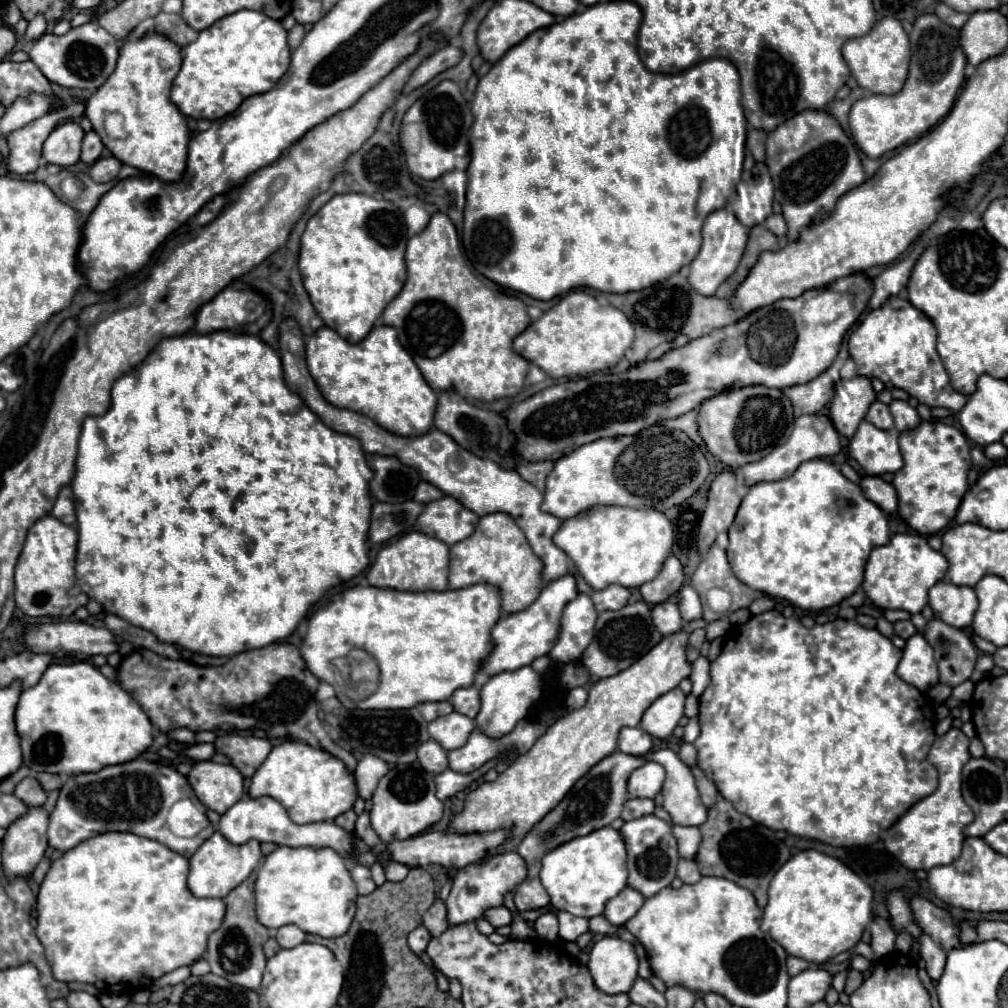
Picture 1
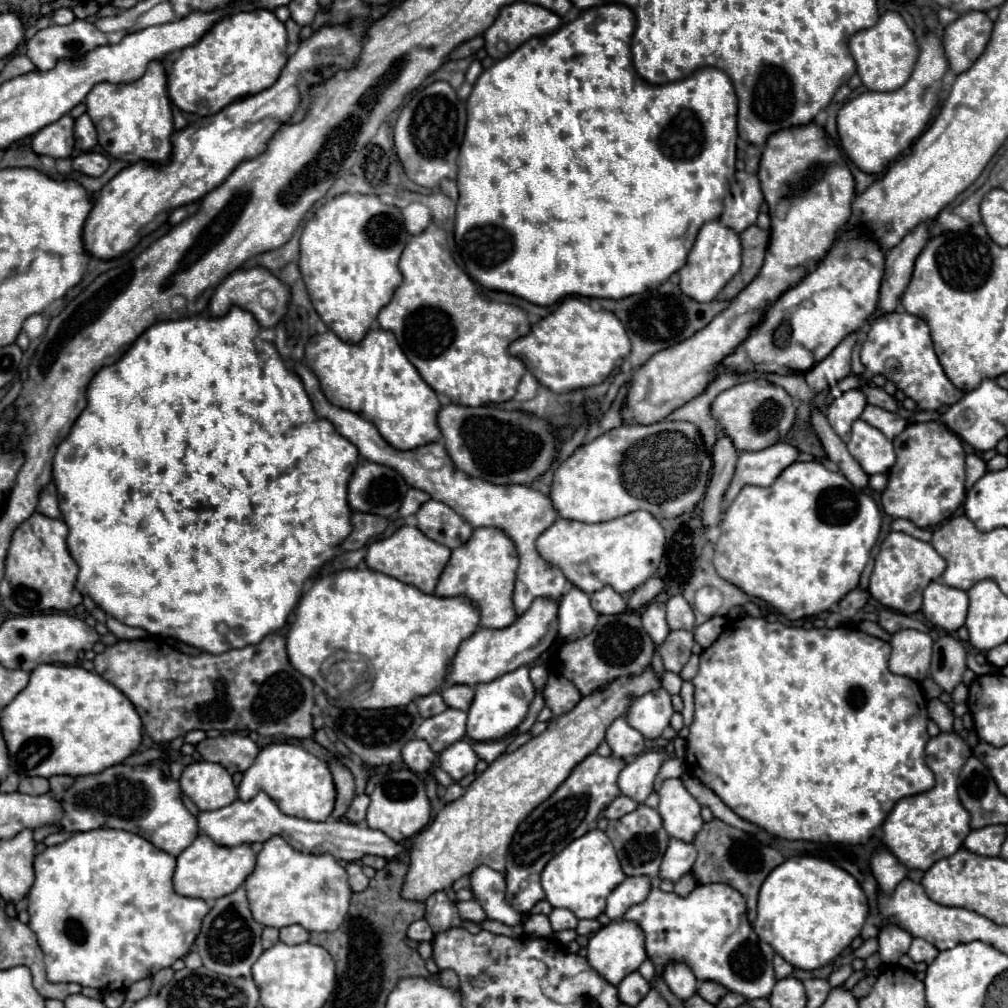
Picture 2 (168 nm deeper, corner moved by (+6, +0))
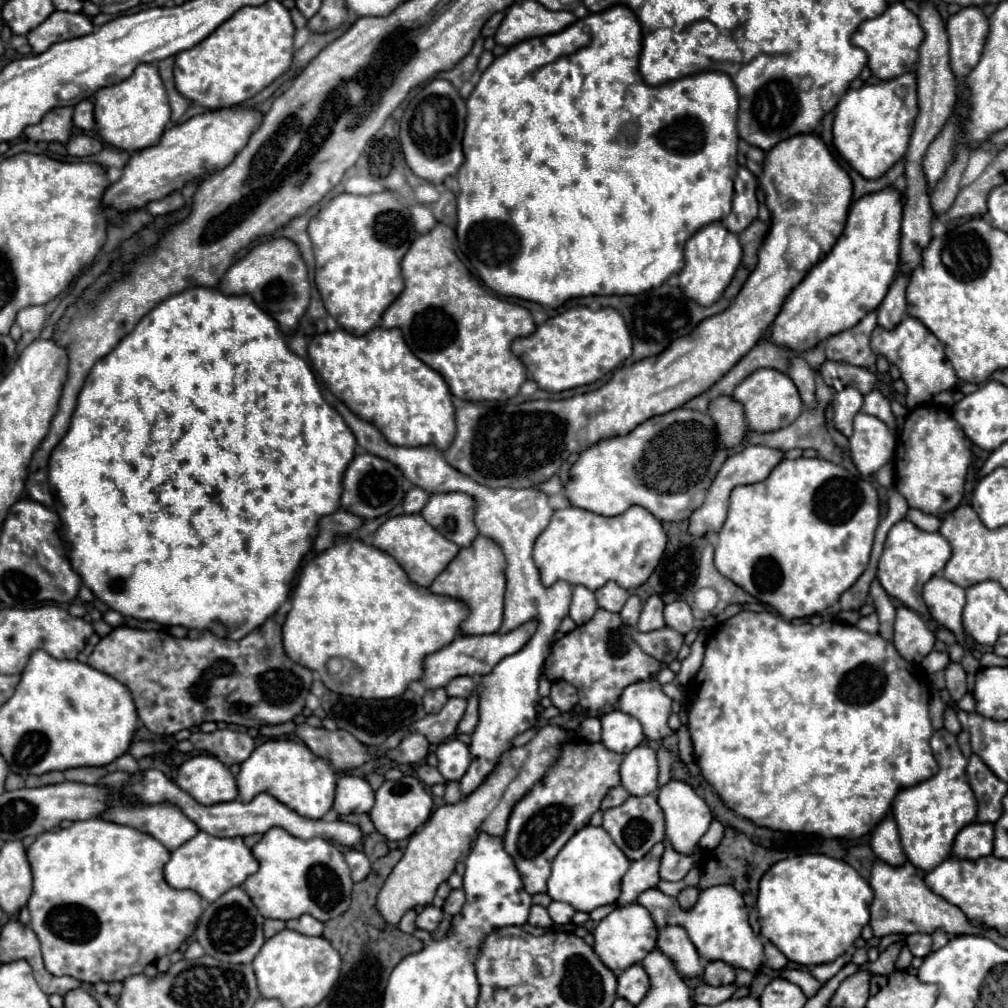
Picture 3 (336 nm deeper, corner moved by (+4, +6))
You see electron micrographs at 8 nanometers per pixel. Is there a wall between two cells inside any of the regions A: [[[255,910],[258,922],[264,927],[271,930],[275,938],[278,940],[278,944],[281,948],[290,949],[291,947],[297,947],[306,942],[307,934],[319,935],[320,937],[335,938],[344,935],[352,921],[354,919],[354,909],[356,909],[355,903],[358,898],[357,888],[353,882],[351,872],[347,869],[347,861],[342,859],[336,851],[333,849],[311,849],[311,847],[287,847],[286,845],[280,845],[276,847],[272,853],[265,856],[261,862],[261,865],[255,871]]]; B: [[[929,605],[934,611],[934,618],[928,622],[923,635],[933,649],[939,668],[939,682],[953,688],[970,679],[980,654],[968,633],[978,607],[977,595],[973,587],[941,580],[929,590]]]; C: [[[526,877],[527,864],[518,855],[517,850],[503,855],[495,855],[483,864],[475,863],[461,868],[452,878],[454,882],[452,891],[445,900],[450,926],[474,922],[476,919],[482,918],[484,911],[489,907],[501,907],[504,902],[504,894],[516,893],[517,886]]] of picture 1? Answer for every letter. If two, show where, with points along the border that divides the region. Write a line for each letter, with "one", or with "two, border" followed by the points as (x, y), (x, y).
A: two, border (272, 931), (284, 924), (295, 924), (307, 933)
B: two, border (934, 618), (951, 626), (967, 631)
C: one

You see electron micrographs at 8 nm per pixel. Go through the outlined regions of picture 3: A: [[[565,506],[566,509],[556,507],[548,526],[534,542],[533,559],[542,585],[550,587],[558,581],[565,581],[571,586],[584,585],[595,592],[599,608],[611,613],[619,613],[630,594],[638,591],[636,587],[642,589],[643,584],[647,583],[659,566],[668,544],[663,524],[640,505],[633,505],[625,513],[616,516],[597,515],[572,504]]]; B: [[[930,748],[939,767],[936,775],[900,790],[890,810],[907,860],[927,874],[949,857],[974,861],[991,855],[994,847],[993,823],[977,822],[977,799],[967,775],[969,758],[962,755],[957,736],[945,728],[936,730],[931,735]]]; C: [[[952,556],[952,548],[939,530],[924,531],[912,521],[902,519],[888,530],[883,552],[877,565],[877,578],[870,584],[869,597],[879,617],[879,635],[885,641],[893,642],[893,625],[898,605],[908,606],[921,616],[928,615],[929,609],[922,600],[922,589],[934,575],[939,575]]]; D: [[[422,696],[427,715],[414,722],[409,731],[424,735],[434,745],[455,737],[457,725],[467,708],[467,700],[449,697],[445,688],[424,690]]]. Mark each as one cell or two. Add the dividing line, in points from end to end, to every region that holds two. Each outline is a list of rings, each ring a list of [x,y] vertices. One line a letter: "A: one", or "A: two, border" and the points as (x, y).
A: two, border (594, 591), (608, 580), (614, 580), (624, 588), (633, 591)
B: two, border (976, 822), (966, 824), (955, 835), (949, 856)
C: two, border (877, 578), (885, 592), (896, 603)
D: two, border (449, 697), (437, 712), (427, 714)

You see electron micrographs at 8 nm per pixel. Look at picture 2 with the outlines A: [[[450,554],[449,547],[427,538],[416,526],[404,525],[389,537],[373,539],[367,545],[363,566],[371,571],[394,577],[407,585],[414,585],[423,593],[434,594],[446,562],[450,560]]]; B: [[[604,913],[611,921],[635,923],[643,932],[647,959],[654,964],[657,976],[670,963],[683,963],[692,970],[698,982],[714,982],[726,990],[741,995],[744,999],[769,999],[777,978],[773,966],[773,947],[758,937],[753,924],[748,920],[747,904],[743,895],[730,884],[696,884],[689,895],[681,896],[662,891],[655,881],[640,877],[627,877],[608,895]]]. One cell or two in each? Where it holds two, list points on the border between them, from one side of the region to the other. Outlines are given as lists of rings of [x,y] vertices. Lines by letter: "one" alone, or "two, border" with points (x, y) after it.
A: one
B: two, border (654, 883), (646, 896), (640, 902), (634, 904), (621, 919)

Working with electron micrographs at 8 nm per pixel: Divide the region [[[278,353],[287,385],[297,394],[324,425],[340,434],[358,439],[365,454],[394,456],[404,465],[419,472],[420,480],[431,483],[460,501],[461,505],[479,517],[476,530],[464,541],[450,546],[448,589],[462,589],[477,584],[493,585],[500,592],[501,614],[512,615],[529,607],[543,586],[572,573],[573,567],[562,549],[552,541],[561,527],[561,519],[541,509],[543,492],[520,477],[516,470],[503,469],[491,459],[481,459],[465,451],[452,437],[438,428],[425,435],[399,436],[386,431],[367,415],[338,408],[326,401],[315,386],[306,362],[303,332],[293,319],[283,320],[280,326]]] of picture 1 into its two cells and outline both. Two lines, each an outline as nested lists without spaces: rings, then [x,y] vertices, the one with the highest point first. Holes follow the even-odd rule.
[[[293,319],[283,320],[280,326],[278,353],[281,356],[281,363],[284,371],[284,378],[287,385],[297,394],[324,425],[331,427],[340,434],[352,435],[358,439],[365,454],[378,454],[394,456],[404,465],[412,467],[419,472],[420,480],[431,483],[442,491],[443,496],[448,495],[460,501],[461,505],[478,517],[490,515],[491,513],[507,513],[514,519],[517,527],[524,533],[525,538],[532,548],[532,552],[542,562],[542,584],[548,585],[551,581],[572,573],[573,567],[570,560],[562,549],[556,547],[552,541],[556,531],[561,527],[561,519],[541,509],[544,502],[543,492],[520,477],[516,470],[503,469],[491,459],[481,459],[465,451],[452,437],[445,435],[438,428],[430,429],[425,435],[399,436],[386,431],[380,424],[372,421],[367,415],[361,415],[356,411],[338,408],[326,401],[321,394],[320,388],[315,386],[312,374],[308,370],[306,362],[306,349],[303,332]]]
[[[491,513],[479,518],[472,535],[450,546],[448,589],[493,585],[500,592],[501,614],[512,615],[524,611],[540,595],[543,589],[542,567],[514,519],[507,513]]]

